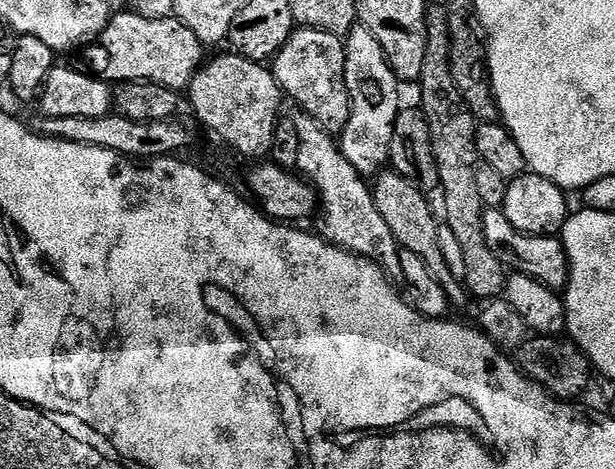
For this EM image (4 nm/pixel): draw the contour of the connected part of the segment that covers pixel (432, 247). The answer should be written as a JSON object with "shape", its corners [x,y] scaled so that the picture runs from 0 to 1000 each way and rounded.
{"shape":[[[626,365],[611,380],[605,397],[607,422],[623,458],[629,467],[629,484],[636,484],[639,505],[652,531],[675,535],[694,561],[694,569],[706,578],[719,578],[730,565],[730,574],[746,595],[756,595],[759,561],[754,557],[753,527],[746,522],[746,510],[728,486],[719,486],[719,497],[711,490],[711,463],[698,439],[693,405],[680,394],[668,377],[659,377],[644,365]]]}

